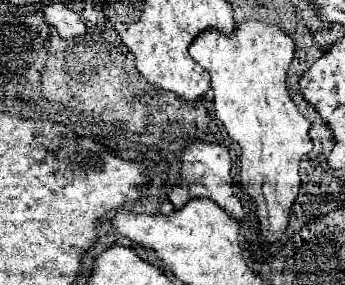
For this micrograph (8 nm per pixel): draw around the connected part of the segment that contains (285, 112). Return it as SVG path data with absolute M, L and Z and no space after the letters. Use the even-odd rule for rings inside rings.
M243 21L231 35L223 35L217 29L199 33L189 53L211 75L217 117L229 137L241 145L243 199L255 199L263 239L273 243L287 229L301 183L299 163L313 149L313 141L309 139L311 121L301 115L285 87L287 63L293 59L295 45L291 45L291 37L277 25Z

